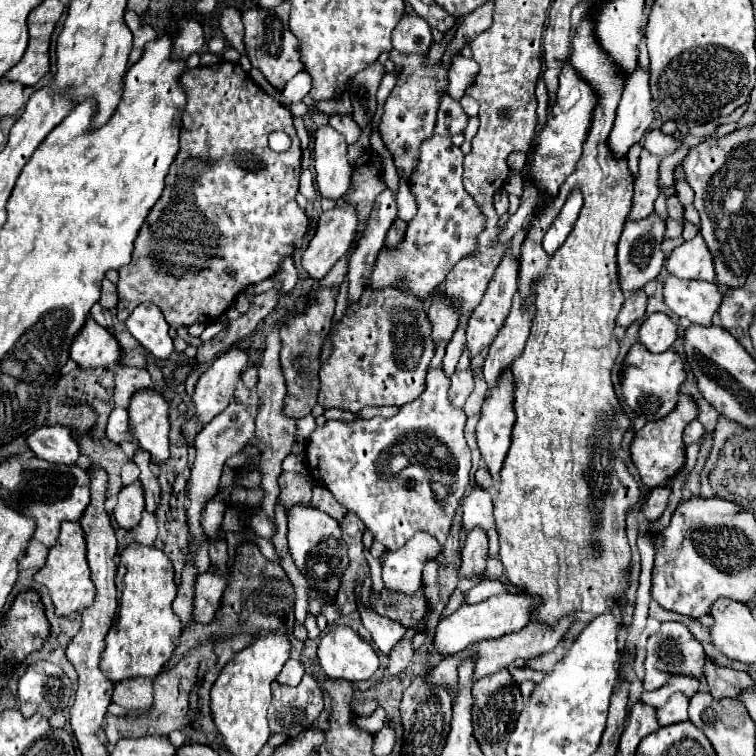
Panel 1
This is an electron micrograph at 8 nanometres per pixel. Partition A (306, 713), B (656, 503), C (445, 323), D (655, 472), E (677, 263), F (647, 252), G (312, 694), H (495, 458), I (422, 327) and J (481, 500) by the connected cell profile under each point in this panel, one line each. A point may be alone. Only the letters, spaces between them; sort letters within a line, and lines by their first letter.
A G
B
C
D
E
F
H
I
J

